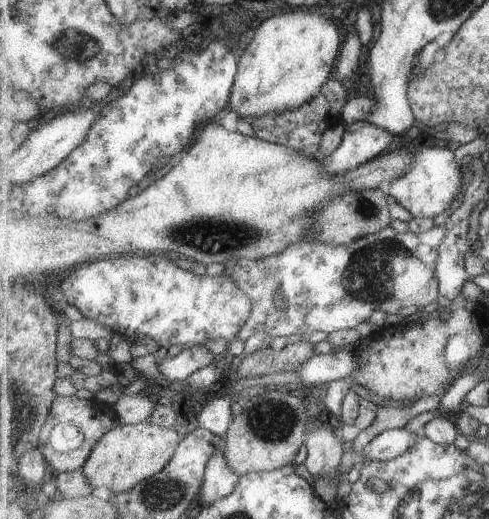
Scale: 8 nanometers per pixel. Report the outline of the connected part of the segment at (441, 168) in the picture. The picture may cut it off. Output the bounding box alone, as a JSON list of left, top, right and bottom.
[389,145,462,218]

